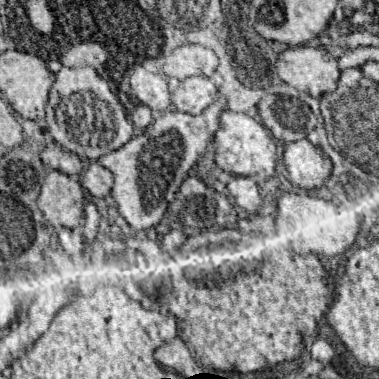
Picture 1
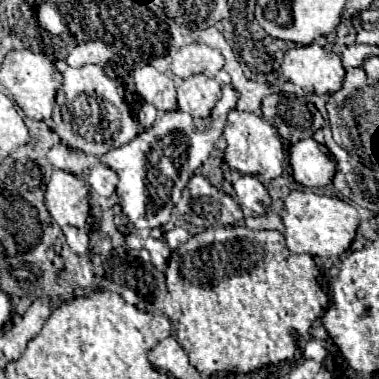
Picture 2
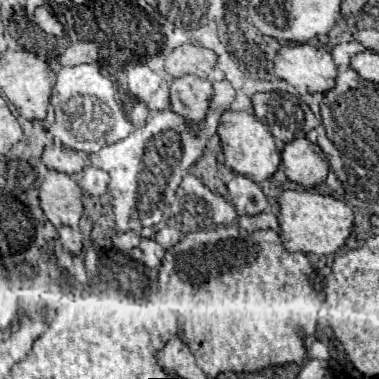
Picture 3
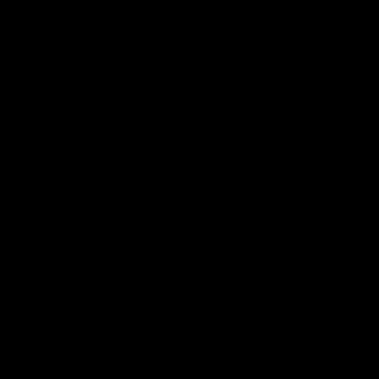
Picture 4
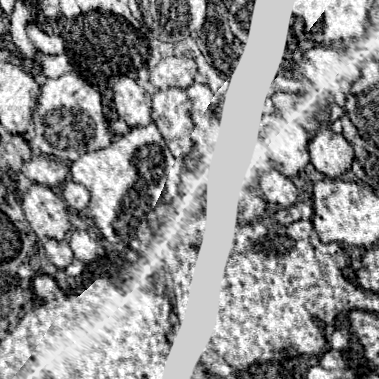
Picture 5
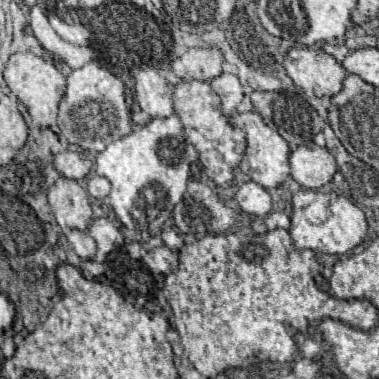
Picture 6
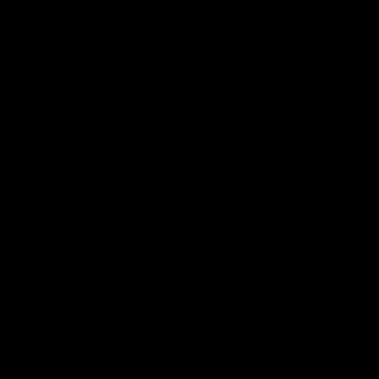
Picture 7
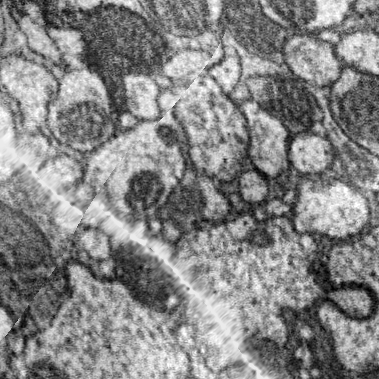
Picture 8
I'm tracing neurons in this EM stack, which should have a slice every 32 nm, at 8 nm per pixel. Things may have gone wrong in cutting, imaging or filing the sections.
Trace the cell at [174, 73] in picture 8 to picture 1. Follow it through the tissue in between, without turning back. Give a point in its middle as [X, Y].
[192, 60]

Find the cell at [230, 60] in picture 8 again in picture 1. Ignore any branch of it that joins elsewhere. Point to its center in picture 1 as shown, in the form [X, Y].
[147, 172]

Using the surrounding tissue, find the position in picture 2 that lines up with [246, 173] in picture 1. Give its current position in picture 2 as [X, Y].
[252, 171]

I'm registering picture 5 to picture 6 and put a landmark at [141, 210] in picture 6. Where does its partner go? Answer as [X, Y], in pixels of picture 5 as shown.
[122, 222]

